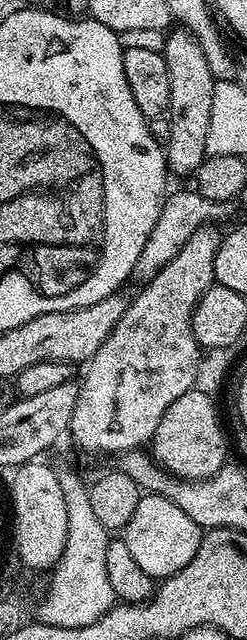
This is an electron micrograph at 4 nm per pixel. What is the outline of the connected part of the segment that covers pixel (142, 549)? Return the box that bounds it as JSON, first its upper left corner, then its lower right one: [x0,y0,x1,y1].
[124,493,203,581]

